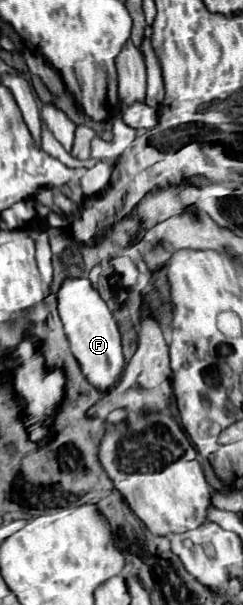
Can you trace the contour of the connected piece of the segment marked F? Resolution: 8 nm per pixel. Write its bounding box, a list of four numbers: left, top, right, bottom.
[58,279,124,393]

